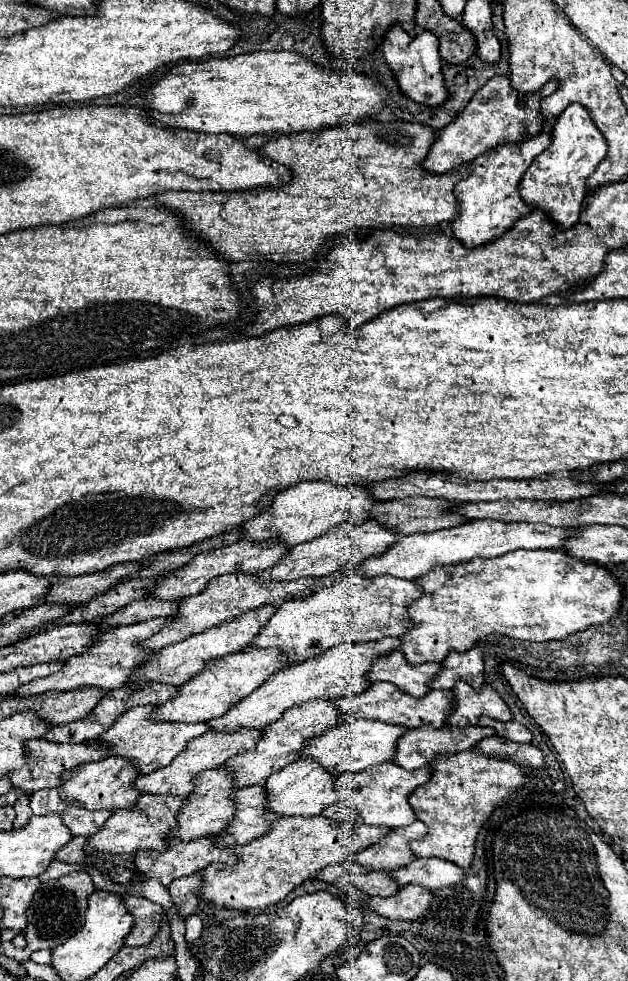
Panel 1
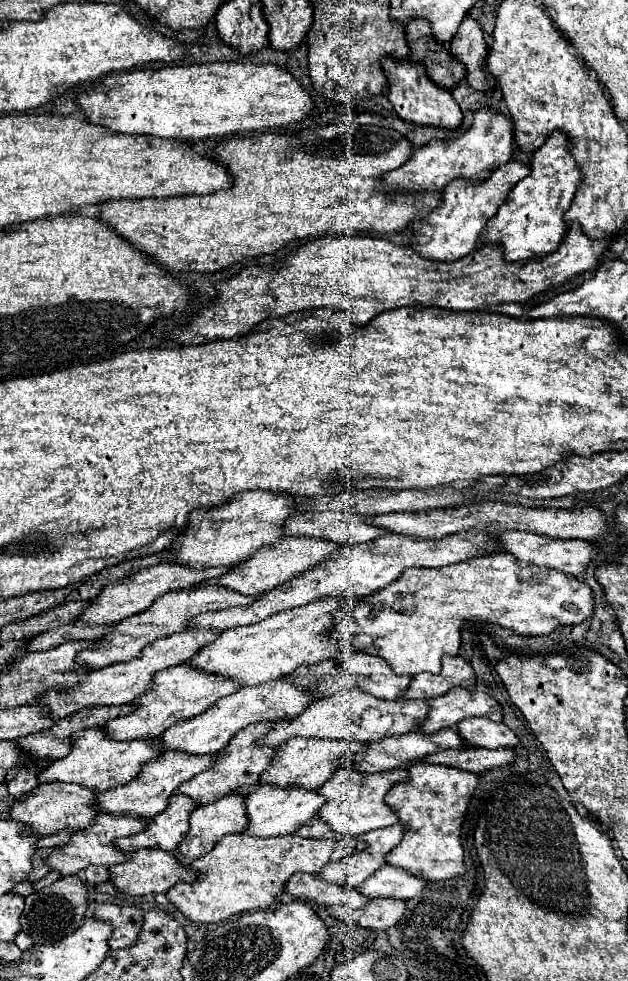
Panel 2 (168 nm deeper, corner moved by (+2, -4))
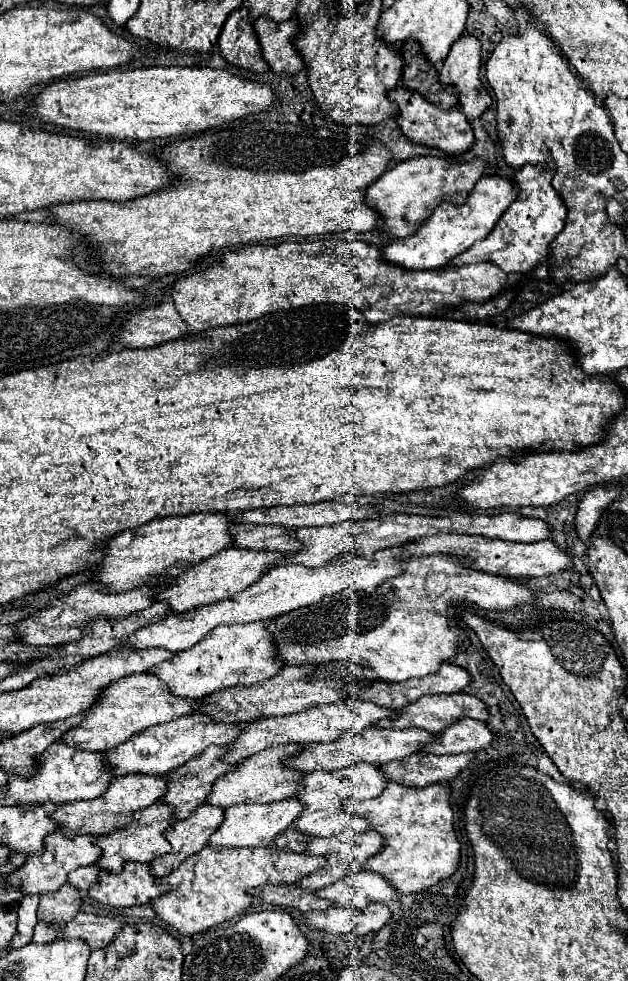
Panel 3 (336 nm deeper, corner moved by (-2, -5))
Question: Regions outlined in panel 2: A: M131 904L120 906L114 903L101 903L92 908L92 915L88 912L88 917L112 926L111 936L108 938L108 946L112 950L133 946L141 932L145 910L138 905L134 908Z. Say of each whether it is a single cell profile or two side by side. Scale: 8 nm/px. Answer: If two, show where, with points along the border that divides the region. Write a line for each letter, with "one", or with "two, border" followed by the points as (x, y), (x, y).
A: one

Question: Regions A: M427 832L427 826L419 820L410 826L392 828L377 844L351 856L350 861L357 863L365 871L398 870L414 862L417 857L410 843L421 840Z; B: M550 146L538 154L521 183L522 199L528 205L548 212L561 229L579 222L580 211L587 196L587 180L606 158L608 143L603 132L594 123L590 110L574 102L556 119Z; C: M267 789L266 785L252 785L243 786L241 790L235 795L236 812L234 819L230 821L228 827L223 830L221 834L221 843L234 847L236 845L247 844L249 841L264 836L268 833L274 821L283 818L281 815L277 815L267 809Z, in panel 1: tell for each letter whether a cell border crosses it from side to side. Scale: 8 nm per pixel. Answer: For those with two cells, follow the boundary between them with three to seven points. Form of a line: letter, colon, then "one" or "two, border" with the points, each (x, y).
A: one
B: one
C: one

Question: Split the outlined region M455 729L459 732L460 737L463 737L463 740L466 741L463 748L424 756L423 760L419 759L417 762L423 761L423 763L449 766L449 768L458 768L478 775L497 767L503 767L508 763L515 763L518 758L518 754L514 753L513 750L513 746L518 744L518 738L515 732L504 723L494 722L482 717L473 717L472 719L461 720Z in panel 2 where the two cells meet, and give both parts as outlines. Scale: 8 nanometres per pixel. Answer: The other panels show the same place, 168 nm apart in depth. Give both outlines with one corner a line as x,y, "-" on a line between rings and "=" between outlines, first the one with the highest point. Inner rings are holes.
482,717
461,720
455,727
468,746
495,750
510,748
518,744
515,732
504,723
494,722
=
465,744
463,748
424,756
423,760
419,759
417,762
423,761
423,763
449,766
449,768
458,768
478,775
497,767
503,767
508,763
515,763
517,758
518,754
510,748
487,750
486,748
474,748

